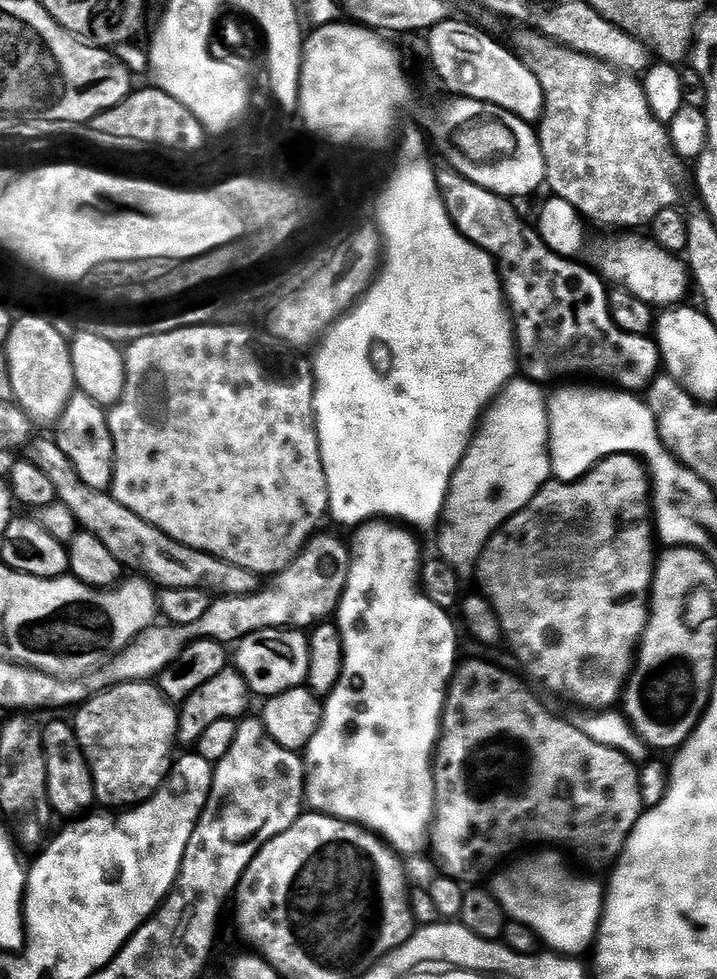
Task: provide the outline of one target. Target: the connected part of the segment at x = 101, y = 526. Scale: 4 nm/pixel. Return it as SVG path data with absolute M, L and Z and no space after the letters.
M39 438L30 444L30 458L34 466L41 468L54 485L56 498L59 503L74 514L77 525L83 531L94 534L110 554L125 569L139 574L145 580L160 588L203 588L212 594L220 596L245 596L261 587L261 577L250 570L242 570L240 566L227 564L205 552L182 546L170 537L162 535L156 528L138 518L126 506L118 503L107 491L91 488L78 478L78 474L69 465L68 459L61 454L55 443L43 444Z

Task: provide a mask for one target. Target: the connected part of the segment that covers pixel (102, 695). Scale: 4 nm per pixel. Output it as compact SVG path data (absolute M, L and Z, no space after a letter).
M135 680L106 688L85 700L75 712L76 717L71 717L70 723L92 771L97 805L105 804L108 810L135 808L137 804L149 800L164 785L164 777L170 771L168 750L178 736L178 712L173 701L167 700L155 683Z

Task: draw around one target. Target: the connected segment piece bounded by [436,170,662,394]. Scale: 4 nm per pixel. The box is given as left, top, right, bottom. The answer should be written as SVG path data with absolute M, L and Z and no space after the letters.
M451 170L437 171L436 181L453 226L471 244L490 253L498 261L500 285L504 288L504 299L512 318L518 368L523 379L533 380L541 386L555 385L557 382L599 382L633 394L651 385L662 368L660 349L655 339L626 334L616 328L608 313L605 281L600 276L601 281L590 269L575 264L578 263L575 259L560 256L548 249L535 227L524 228L511 199L494 194Z

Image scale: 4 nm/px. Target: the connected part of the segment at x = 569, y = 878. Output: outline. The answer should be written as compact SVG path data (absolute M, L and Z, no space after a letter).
M536 850L533 856L521 855L521 860L513 859L507 866L501 867L496 877L492 880L491 899L496 908L509 921L526 926L536 935L537 941L545 949L569 958L583 957L583 952L593 947L596 943L596 933L600 930L600 917L604 915L605 885L596 880L587 880L584 876L575 876L564 865L564 860L559 851Z

